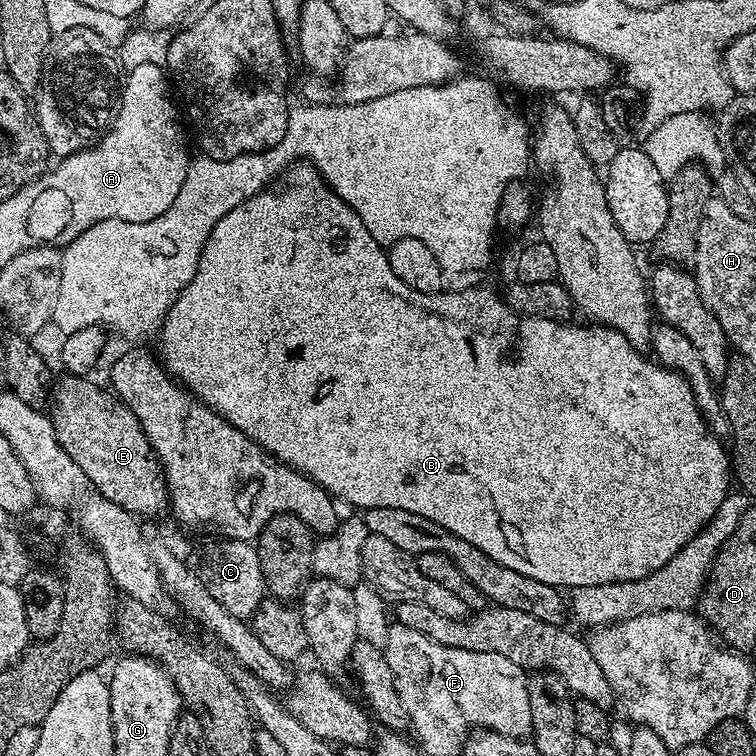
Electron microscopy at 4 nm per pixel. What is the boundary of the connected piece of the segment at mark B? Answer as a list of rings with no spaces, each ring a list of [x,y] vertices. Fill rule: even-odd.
[[[296,162],[291,165],[287,176],[288,185],[281,192],[272,192],[273,190],[259,192],[258,195],[251,196],[246,203],[234,206],[234,210],[227,212],[216,223],[210,238],[204,244],[194,278],[187,284],[179,298],[172,303],[172,309],[163,322],[164,341],[160,344],[158,356],[164,369],[173,380],[187,388],[206,407],[213,408],[219,416],[225,416],[235,428],[242,430],[242,434],[249,436],[253,442],[262,446],[265,452],[270,453],[280,463],[288,465],[301,476],[308,476],[314,483],[322,485],[337,501],[350,504],[356,510],[394,506],[394,510],[410,510],[414,514],[422,514],[422,518],[430,518],[430,522],[438,522],[438,526],[450,530],[458,538],[466,538],[470,546],[478,546],[478,550],[494,558],[498,566],[510,566],[510,570],[518,570],[518,574],[526,574],[526,578],[546,582],[546,586],[554,586],[561,590],[575,590],[586,586],[602,586],[610,582],[630,582],[638,578],[646,578],[654,574],[654,570],[666,566],[666,562],[670,562],[674,554],[681,552],[714,518],[714,514],[720,509],[730,491],[730,485],[728,485],[728,480],[730,484],[730,456],[725,445],[724,448],[720,445],[723,444],[721,437],[715,436],[708,428],[707,422],[695,404],[690,386],[681,376],[676,372],[671,372],[655,359],[647,355],[644,357],[641,349],[626,342],[626,338],[618,334],[618,330],[606,328],[603,324],[592,324],[587,326],[588,328],[583,328],[580,324],[572,324],[573,322],[533,318],[533,316],[519,317],[516,311],[504,301],[503,295],[499,291],[496,293],[492,288],[464,288],[461,292],[447,292],[447,290],[423,292],[406,286],[406,282],[402,282],[402,278],[398,278],[398,274],[390,270],[385,245],[376,241],[374,234],[366,230],[366,222],[362,222],[362,218],[358,218],[356,211],[342,198],[338,198],[338,194],[328,187],[317,168],[307,162]]]

